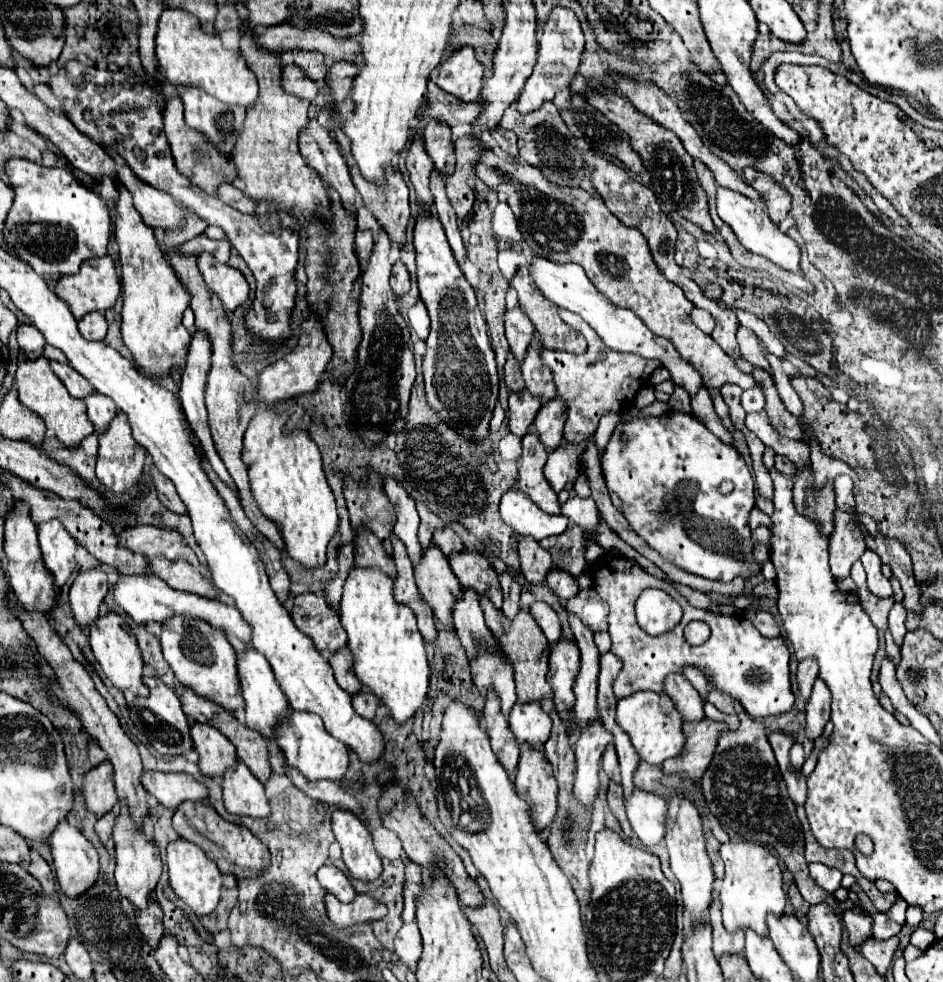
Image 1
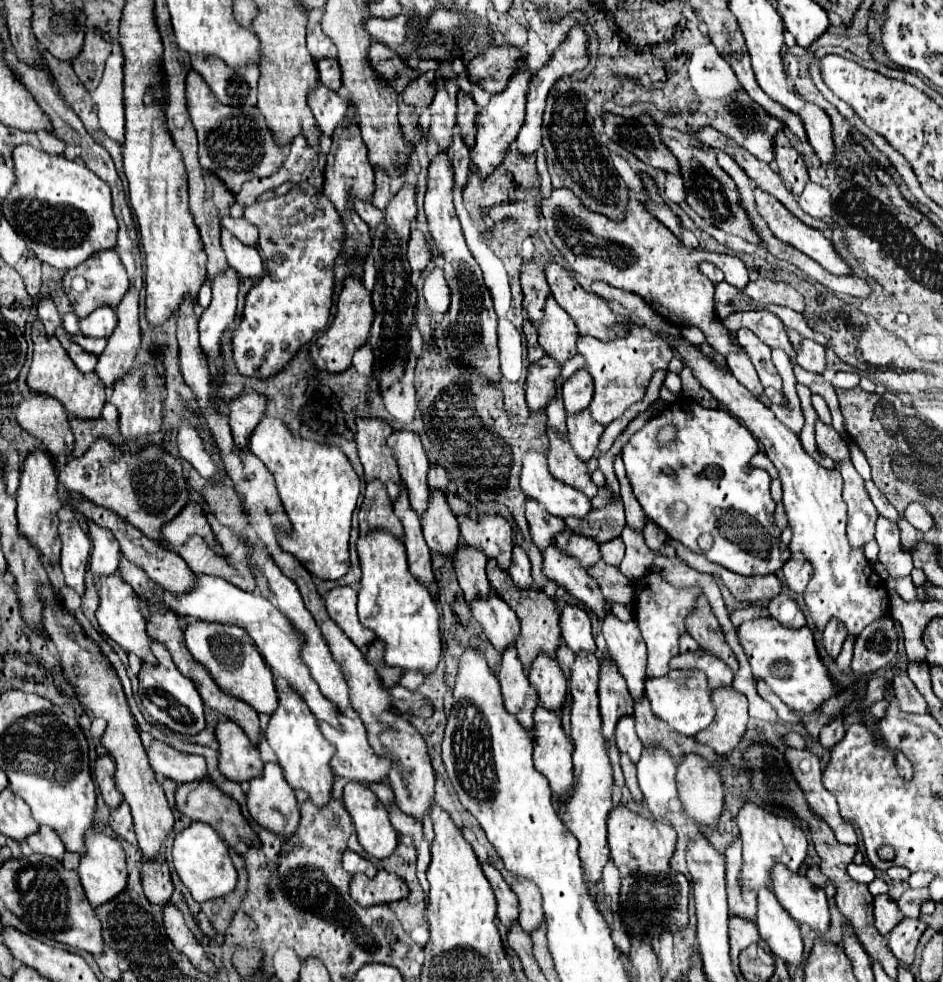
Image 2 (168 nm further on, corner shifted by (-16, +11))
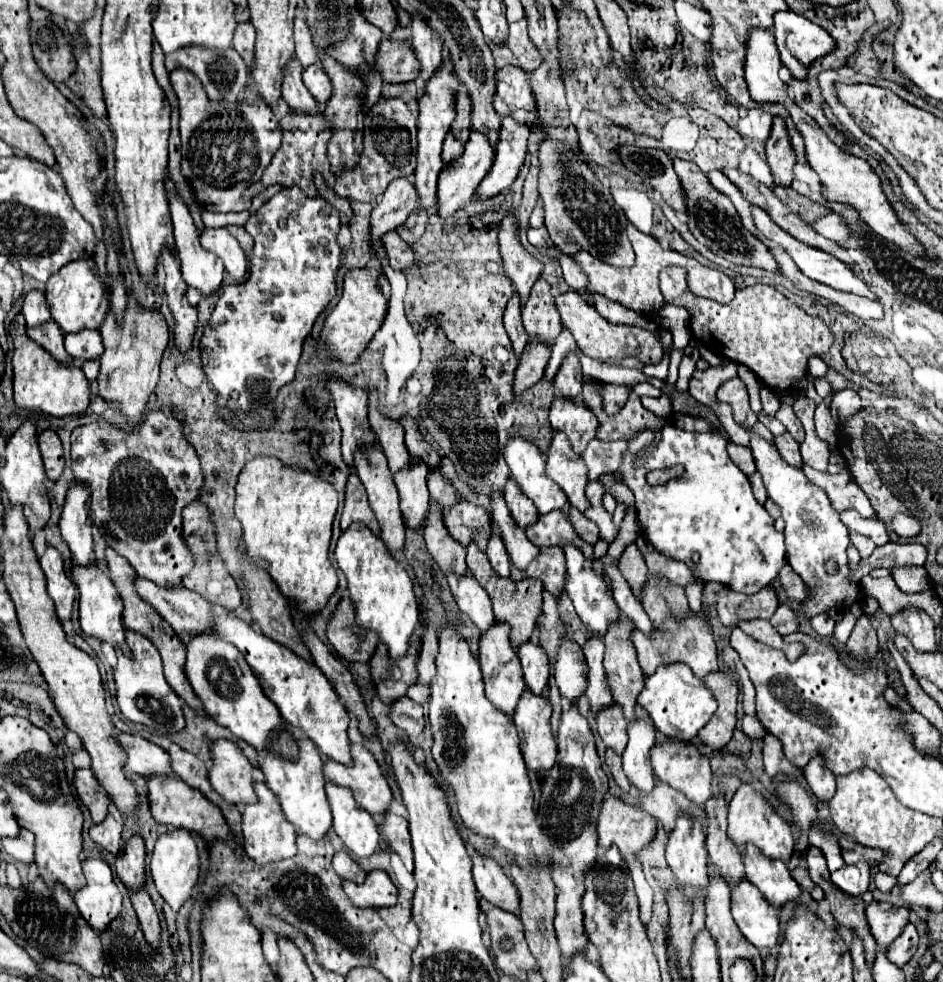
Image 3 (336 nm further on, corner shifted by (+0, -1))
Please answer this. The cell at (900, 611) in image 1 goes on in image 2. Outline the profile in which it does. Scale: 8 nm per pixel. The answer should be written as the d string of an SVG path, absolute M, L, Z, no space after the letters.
M906 576L906 578L900 578L898 582L894 580L892 582L894 586L896 586L896 592L906 600L906 602L912 602L912 600L918 600L916 598L916 586L914 586L914 582L912 582L912 578L910 576Z

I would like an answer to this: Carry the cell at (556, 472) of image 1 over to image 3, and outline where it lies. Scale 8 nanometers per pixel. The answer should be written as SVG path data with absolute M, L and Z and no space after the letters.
M556 398L552 408L550 408L550 424L554 430L566 432L572 444L572 450L576 454L582 454L588 446L588 442L594 438L596 434L596 416L588 410L588 406L584 406L584 402L580 402L580 398L572 398L572 402L568 402L566 398Z

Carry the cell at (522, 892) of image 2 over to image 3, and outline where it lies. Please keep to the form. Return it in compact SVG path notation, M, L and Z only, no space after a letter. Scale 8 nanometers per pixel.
M476 850L472 852L472 864L474 864L472 868L474 882L476 882L480 896L502 910L516 914L520 906L518 890L514 882L504 874L502 866L494 858L480 854Z

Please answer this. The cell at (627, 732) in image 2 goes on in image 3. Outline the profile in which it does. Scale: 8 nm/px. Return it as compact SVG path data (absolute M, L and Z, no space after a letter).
M612 702L608 710L600 710L596 720L598 720L598 734L604 740L604 744L616 750L616 754L622 754L628 742L628 734L626 734L628 722L624 722L624 712L620 710L620 706Z

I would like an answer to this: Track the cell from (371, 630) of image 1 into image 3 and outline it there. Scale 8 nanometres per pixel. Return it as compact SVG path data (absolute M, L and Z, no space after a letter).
M354 522L352 526L348 526L348 530L342 532L334 548L334 560L348 580L350 598L356 606L358 626L378 632L380 642L388 644L390 658L398 660L406 656L408 638L418 624L418 604L408 572L396 562L384 542L360 522Z

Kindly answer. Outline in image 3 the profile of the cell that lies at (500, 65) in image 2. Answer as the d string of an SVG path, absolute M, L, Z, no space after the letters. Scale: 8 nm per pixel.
M504 66L496 72L494 108L500 116L512 116L520 124L536 124L536 98L522 68Z

